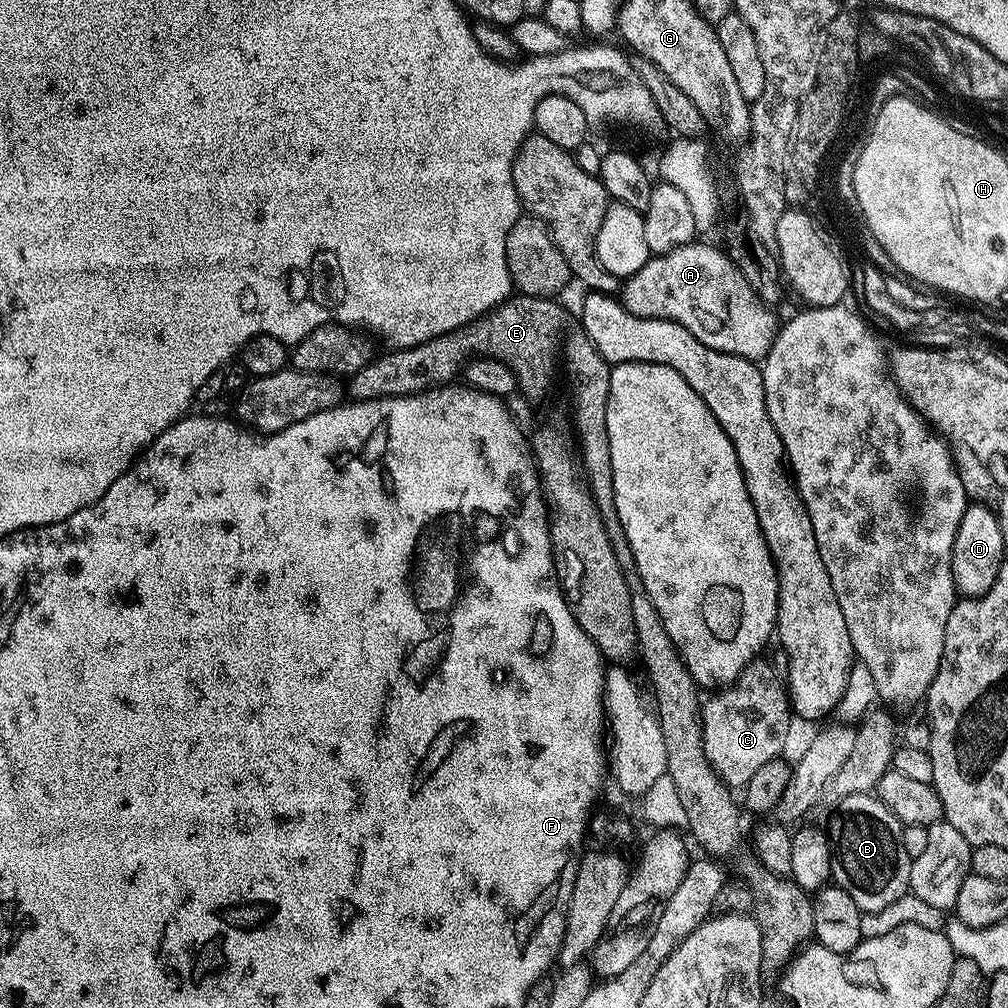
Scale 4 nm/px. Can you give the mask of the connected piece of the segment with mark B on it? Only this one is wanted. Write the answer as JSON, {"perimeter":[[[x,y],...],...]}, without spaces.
{"perimeter":[[[850,794],[834,805],[832,821],[826,824],[832,843],[832,880],[846,890],[861,912],[882,910],[890,902],[909,895],[912,859],[902,846],[904,825],[875,794]]]}

